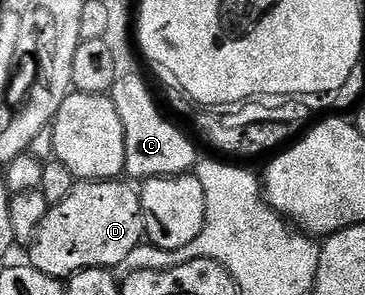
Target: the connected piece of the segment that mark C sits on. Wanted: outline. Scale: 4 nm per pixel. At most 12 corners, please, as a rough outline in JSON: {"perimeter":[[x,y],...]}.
{"perimeter":[[139,73],[111,95],[126,177],[196,169],[196,146],[157,109]]}

